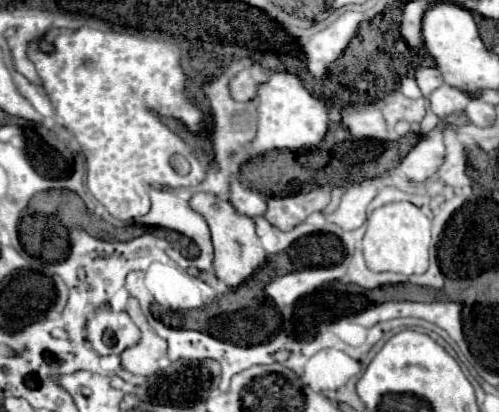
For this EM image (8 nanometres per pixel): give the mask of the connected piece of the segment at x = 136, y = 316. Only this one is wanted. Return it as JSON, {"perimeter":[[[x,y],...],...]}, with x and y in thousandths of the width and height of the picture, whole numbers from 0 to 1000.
{"perimeter":[[[257,726],[253,760],[261,774],[269,774],[273,794],[285,803],[285,818],[277,837],[253,847],[240,862],[244,891],[269,910],[305,910],[317,900],[317,881],[333,862],[333,828],[297,789],[273,726]]]}

